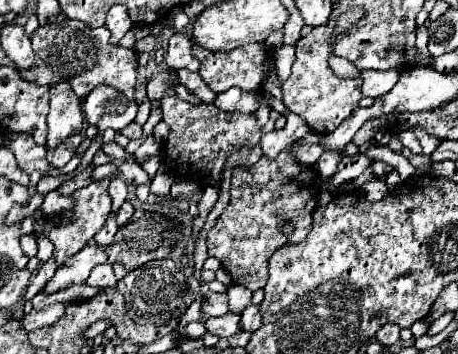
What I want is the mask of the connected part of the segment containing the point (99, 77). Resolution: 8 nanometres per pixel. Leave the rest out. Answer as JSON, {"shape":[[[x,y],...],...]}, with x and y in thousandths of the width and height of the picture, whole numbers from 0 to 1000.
{"shape":[[[144,54],[135,65],[100,65],[83,76],[66,110],[79,150],[76,172],[66,195],[39,201],[44,218],[83,229],[83,240],[122,240],[127,229],[148,229],[162,263],[175,274],[188,274],[192,257],[227,234],[266,257],[279,280],[293,280],[301,223],[297,144],[240,127],[240,88],[231,76],[192,82],[175,59]]]}

